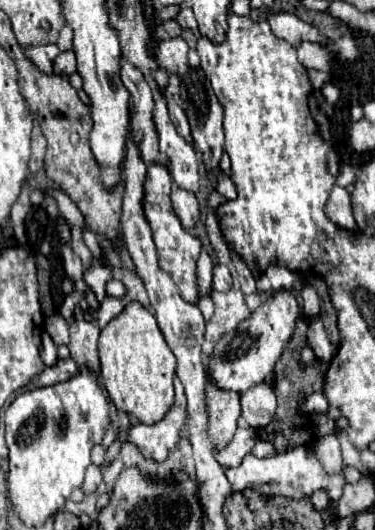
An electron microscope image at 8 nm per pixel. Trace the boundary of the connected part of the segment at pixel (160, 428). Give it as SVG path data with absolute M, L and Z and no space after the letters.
M179 378L173 380L175 384L175 402L171 410L165 414L163 420L147 426L147 424L133 424L129 430L129 442L137 444L147 458L153 458L157 462L163 462L169 454L171 448L181 438L181 430L187 422L187 402L185 402L185 392L183 384Z

